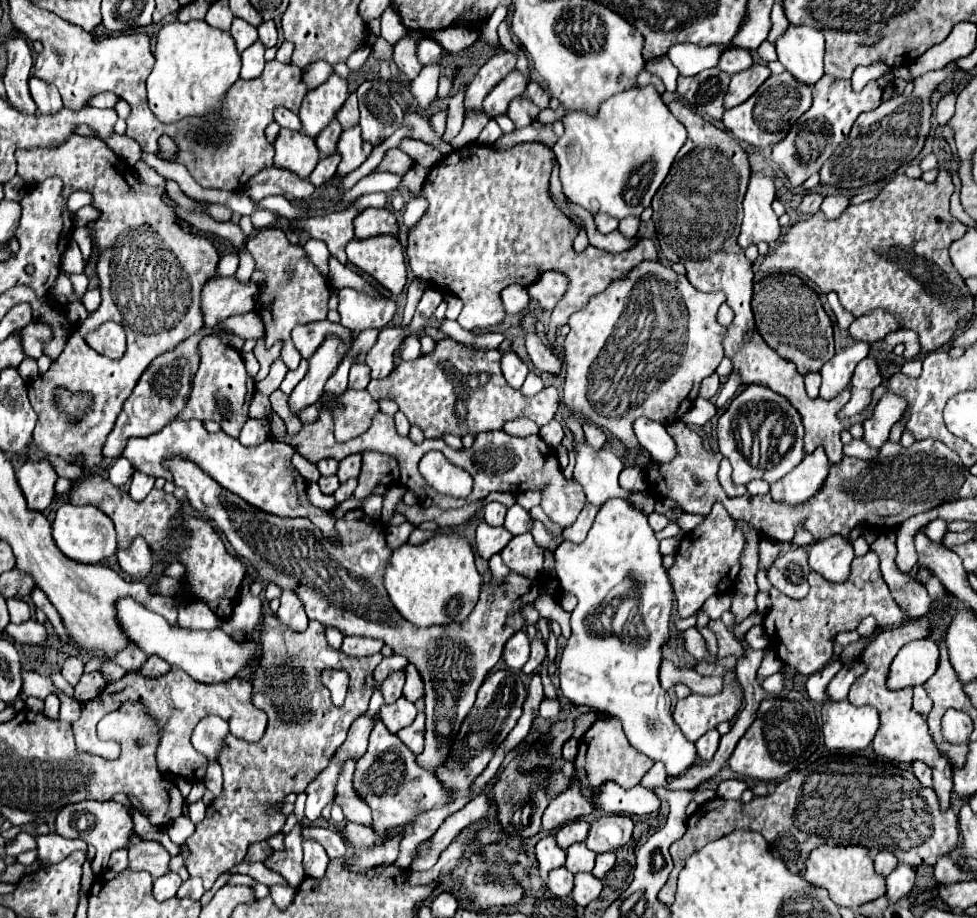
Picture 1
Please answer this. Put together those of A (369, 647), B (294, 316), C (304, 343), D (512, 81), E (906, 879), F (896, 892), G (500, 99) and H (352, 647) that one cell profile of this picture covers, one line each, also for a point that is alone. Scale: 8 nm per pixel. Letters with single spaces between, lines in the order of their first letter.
A H
B
C
D G
E F

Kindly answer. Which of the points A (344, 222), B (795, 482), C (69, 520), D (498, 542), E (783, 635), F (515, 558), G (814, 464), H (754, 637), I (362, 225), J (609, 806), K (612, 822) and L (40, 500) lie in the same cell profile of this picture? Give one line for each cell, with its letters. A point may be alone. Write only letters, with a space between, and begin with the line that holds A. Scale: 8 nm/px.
A
B G
C
D
E
F
H
I
J
K
L

